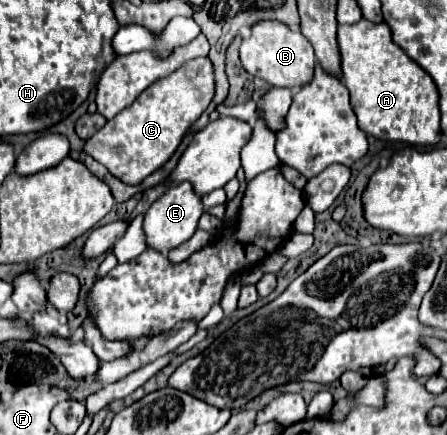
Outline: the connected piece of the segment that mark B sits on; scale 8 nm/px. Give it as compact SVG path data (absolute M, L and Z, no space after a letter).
M258 22L250 28L250 36L242 40L240 44L240 62L242 68L246 68L248 74L258 76L272 86L284 86L284 88L296 88L314 76L314 66L316 66L316 56L312 50L312 44L300 34L292 32L286 24L282 22Z

